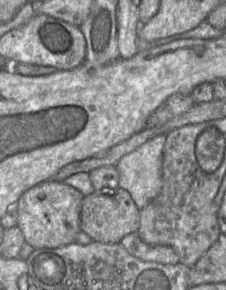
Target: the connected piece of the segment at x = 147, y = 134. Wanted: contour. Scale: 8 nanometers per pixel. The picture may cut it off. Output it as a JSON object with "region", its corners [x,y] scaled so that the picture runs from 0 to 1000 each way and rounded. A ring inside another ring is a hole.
{"region":[[[712,434],[686,441],[642,441],[624,455],[588,466],[580,476],[451,521],[398,545],[363,555],[332,555],[283,572],[239,617],[257,628],[283,628],[305,607],[341,597],[398,597],[456,572],[513,569],[553,534],[588,524],[650,486],[717,466]]]}

